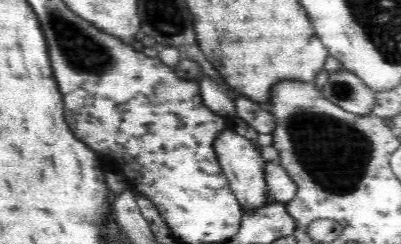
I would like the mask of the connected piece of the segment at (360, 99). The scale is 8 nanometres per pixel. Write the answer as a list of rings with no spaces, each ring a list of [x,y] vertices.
[[[344,68],[329,72],[322,94],[334,105],[355,115],[369,115],[376,99],[376,91],[353,72]]]

